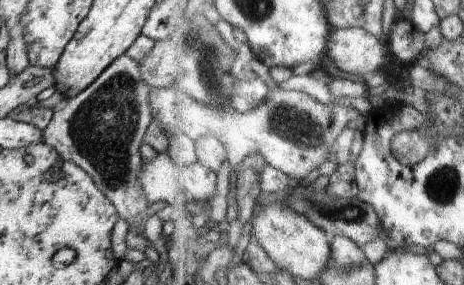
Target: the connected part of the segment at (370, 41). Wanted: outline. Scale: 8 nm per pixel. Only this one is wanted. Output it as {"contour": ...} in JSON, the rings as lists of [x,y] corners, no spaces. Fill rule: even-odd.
{"contour":[[[352,27],[349,29],[335,29],[330,37],[328,54],[340,69],[369,77],[375,71],[380,72],[380,65],[386,58],[386,48],[380,44],[379,36],[371,33],[367,28]]]}

